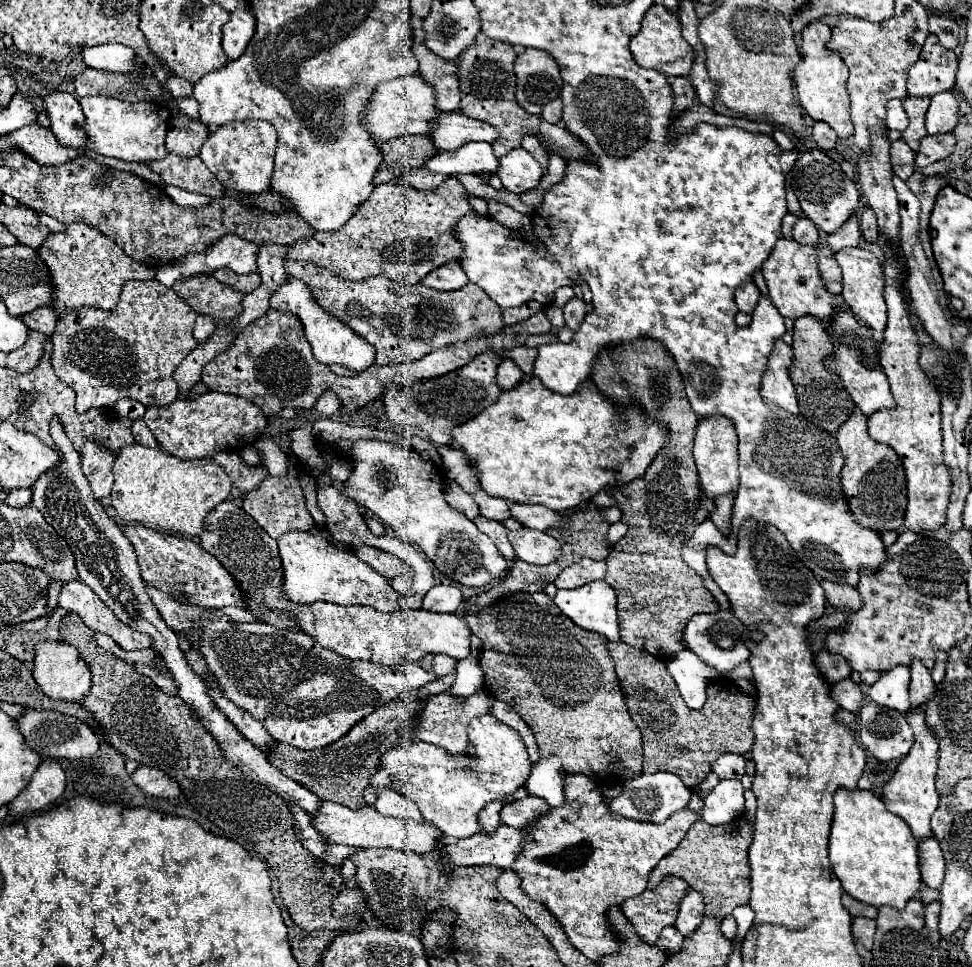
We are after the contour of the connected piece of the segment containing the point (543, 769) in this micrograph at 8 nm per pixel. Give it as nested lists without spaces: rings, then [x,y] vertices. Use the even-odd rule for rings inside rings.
[[[540,758],[532,766],[530,778],[524,784],[532,796],[542,796],[550,806],[560,808],[566,804],[564,798],[564,774],[558,758]]]

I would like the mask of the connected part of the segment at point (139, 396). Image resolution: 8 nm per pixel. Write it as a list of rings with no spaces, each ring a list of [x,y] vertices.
[[[130,280],[122,286],[120,304],[114,312],[82,310],[66,312],[58,318],[52,334],[52,368],[56,376],[76,392],[78,412],[90,408],[112,408],[120,398],[132,398],[144,406],[172,404],[178,398],[178,384],[172,374],[198,344],[192,334],[194,320],[196,312],[184,298],[172,292],[172,288],[162,286],[158,280]]]

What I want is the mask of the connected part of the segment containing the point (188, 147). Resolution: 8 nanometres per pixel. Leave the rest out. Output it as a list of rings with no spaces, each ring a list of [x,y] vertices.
[[[182,114],[172,118],[170,122],[170,130],[166,136],[166,150],[182,158],[198,156],[206,138],[208,138],[208,128],[200,120],[190,120],[188,116]]]

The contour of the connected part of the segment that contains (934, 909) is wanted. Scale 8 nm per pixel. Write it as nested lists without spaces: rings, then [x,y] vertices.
[[[932,902],[926,906],[926,926],[930,930],[938,930],[938,916],[940,916],[940,902]]]

